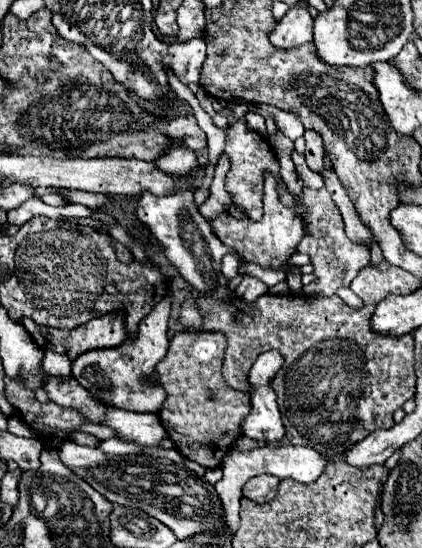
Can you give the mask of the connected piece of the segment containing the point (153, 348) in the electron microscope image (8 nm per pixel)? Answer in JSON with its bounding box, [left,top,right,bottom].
[72,298,172,414]

